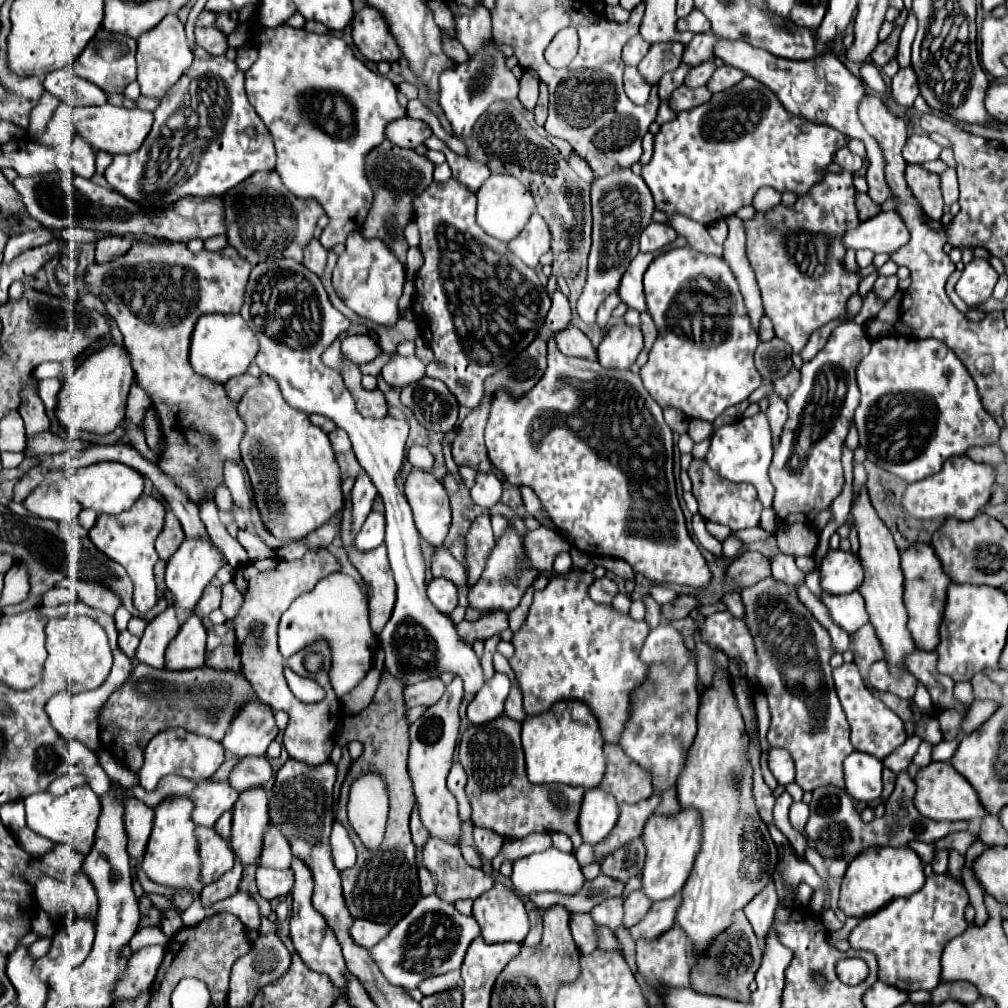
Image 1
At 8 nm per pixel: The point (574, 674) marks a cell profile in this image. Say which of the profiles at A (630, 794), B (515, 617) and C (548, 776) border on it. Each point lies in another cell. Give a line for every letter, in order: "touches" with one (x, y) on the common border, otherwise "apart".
A: touches (611, 742)
B: touches (527, 612)
C: touches (582, 702)

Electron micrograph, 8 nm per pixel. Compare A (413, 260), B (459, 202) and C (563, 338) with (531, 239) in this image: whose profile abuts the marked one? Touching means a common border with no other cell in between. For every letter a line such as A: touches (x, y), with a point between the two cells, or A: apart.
A: apart
B: touches (519, 258)
C: apart

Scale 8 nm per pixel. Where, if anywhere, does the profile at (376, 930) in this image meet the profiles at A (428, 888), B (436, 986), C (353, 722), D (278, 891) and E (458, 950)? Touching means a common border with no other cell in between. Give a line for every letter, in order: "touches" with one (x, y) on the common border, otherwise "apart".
A: apart
B: apart
C: touches (373, 921)
D: apart
E: touches (382, 938)

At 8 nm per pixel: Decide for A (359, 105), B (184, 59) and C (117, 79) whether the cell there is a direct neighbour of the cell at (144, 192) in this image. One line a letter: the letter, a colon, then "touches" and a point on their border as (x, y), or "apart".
A: touches (261, 120)
B: touches (178, 79)
C: apart

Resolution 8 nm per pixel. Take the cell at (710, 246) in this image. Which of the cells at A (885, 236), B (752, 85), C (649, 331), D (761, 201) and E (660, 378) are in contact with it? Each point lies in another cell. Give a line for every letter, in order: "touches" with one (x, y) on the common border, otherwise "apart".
A: apart
B: touches (689, 218)
C: apart
D: apart
E: touches (703, 252)

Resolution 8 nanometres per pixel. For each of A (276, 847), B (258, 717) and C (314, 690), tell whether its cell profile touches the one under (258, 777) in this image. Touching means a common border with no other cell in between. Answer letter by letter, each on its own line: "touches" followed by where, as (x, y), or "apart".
A: apart
B: touches (251, 755)
C: apart

